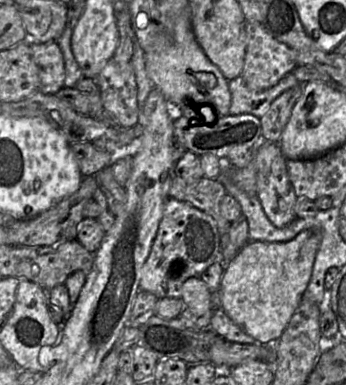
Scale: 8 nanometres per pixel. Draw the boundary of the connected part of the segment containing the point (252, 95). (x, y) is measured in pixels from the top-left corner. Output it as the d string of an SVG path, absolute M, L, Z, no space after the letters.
M291 73L283 77L273 87L261 91L250 89L242 76L229 80L231 93L229 114L252 114L260 119L278 96L298 84L299 81Z

